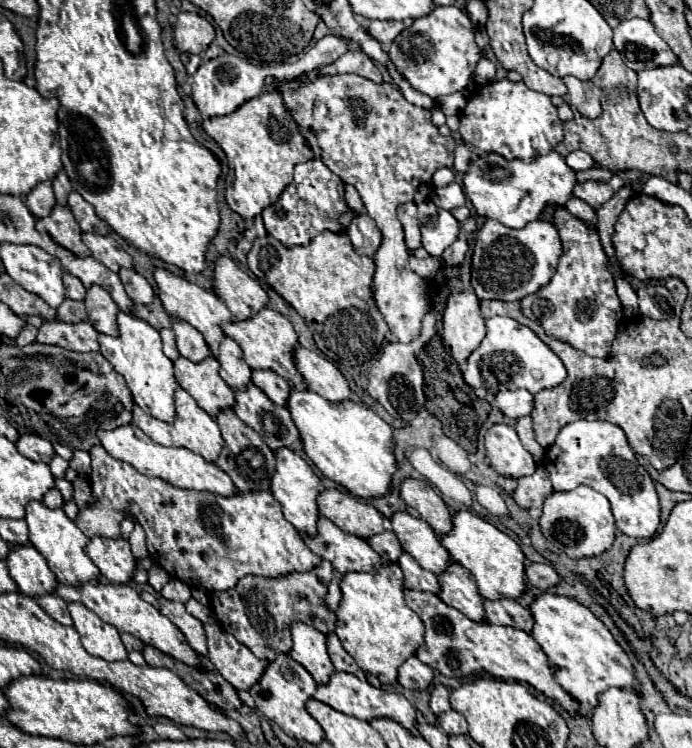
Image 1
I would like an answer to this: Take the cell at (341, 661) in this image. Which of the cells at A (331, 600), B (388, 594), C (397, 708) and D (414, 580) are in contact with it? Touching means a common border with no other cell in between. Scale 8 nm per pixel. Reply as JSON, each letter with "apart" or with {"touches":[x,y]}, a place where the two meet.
{"A":"apart","B":{"touches":[348,652]},"C":{"touches":[350,673]},"D":"apart"}

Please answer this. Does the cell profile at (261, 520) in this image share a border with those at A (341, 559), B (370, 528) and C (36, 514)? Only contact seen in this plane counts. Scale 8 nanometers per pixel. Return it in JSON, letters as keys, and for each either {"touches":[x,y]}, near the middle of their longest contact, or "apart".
{"A":{"touches":[309,547]},"B":"apart","C":{"touches":[80,530]}}

